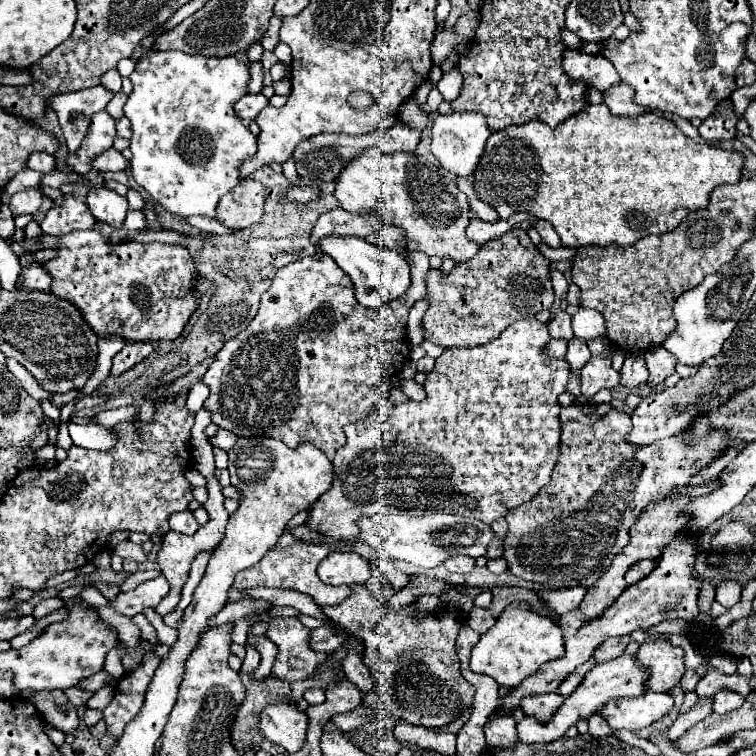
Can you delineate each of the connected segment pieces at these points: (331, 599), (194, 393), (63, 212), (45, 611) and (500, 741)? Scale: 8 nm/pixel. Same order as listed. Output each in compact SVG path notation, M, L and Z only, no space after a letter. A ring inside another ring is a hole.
M284 533L276 547L266 553L266 557L262 557L262 561L258 561L258 565L252 565L250 569L244 569L242 573L236 575L236 581L228 593L230 601L238 601L242 599L242 591L248 587L280 587L280 589L296 589L302 591L306 595L310 595L318 605L326 605L326 603L342 603L346 597L350 597L352 589L342 585L342 587L330 587L324 585L318 577L316 577L316 567L328 555L328 547L324 545L312 545L306 541L298 541L292 533Z
M198 381L198 383L192 387L192 391L190 391L188 399L186 399L188 407L192 409L192 413L198 413L198 411L202 409L206 397L208 397L208 389L206 389L206 385L204 385L202 381Z
M64 195L62 203L54 203L40 223L42 231L48 235L64 235L72 231L90 230L96 225L96 217L90 215L88 205L74 199L74 195Z
M59 597L46 599L40 602L33 610L32 615L40 619L50 614L52 611L57 610L63 606L63 601Z
M502 715L498 719L492 719L484 727L486 743L488 747L514 747L518 743L516 733L516 719L512 715Z

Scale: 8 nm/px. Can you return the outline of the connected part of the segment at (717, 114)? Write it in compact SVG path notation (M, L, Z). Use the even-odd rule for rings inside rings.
M726 99L726 101L720 101L718 109L708 119L702 121L702 125L698 127L698 133L706 143L732 141L736 137L736 121L738 121L738 115L734 113L730 99Z

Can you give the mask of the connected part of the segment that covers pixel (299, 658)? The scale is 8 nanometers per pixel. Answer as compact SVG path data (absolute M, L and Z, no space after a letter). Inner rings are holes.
M276 617L268 623L264 633L276 647L278 655L272 665L272 677L280 681L312 679L318 665L326 663L326 653L316 653L310 647L310 629L296 617Z

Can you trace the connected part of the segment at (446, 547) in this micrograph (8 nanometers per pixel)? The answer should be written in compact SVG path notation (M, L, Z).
M374 515L358 519L358 541L382 551L386 557L396 561L406 561L422 569L432 569L444 563L454 555L482 557L486 553L486 545L492 541L494 533L490 527L474 517L458 517L458 515Z

